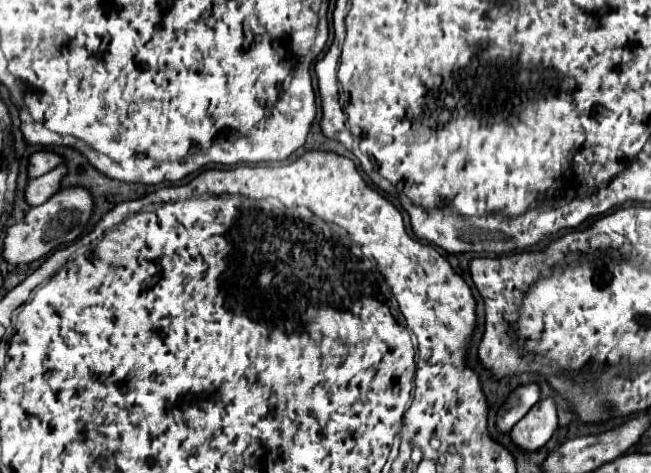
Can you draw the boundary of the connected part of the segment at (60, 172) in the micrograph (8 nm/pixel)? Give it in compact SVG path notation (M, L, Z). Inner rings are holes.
M59 165L57 169L31 179L25 187L25 201L29 207L37 207L41 203L45 203L51 195L55 195L59 191L59 183L63 179L63 175L67 173L67 169L63 165Z

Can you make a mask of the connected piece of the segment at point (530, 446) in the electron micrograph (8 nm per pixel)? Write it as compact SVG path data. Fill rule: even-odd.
M553 399L539 401L531 411L511 429L513 443L523 451L541 449L557 429L557 411Z

